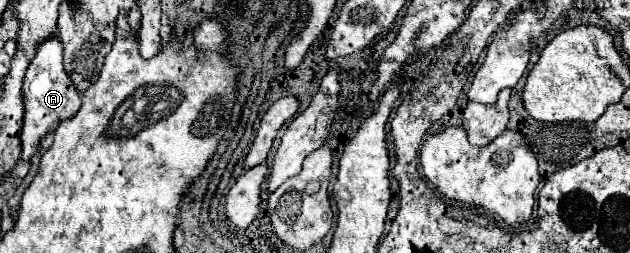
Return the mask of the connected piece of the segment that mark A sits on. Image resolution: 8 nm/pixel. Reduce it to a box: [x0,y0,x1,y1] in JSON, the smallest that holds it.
[22,35,82,161]

